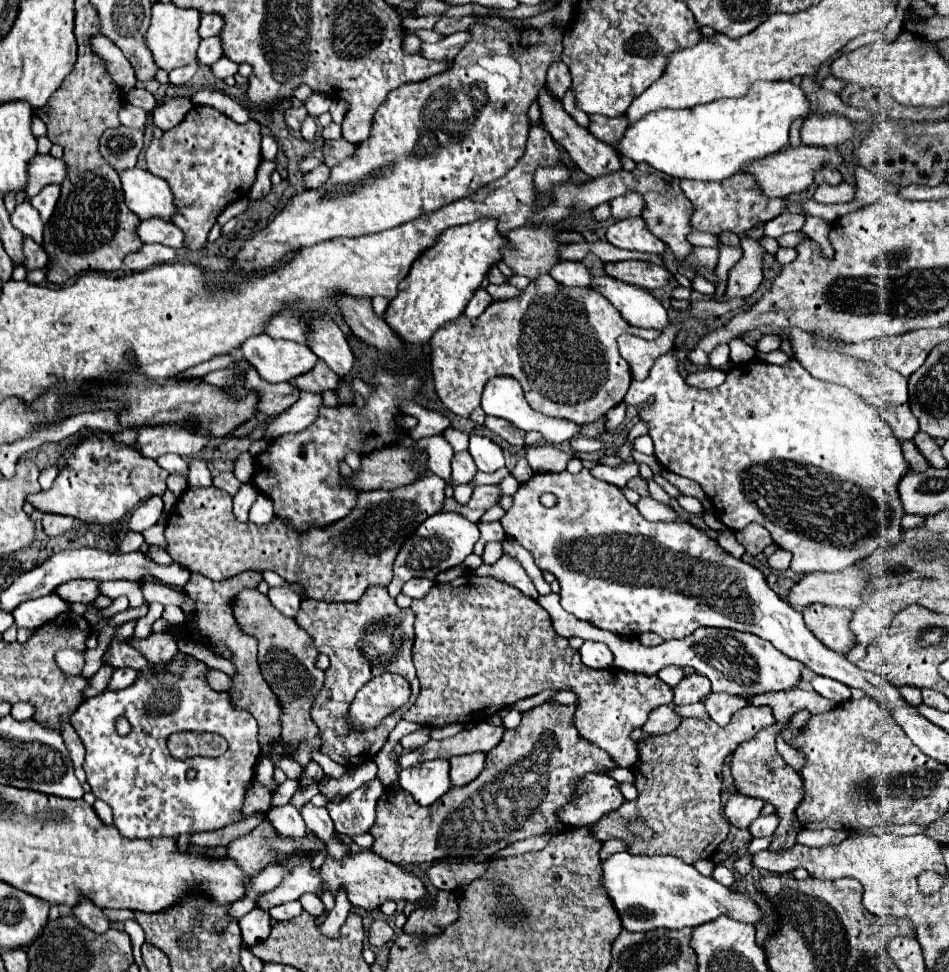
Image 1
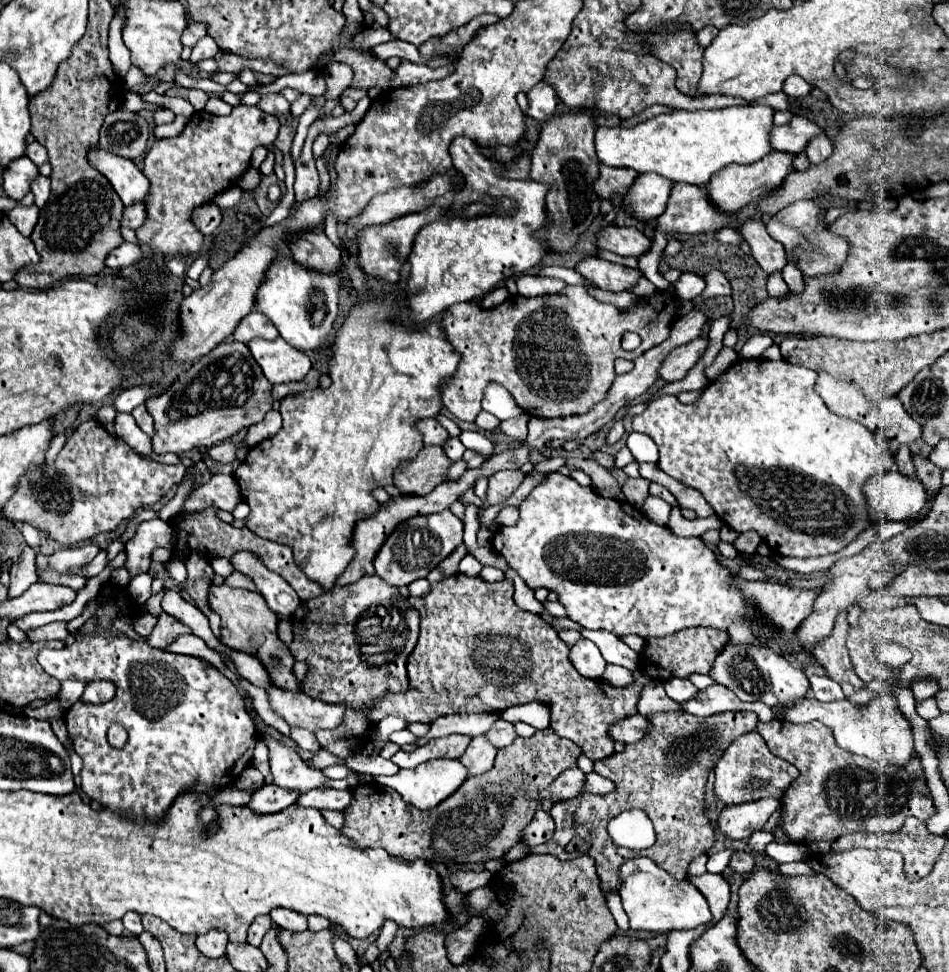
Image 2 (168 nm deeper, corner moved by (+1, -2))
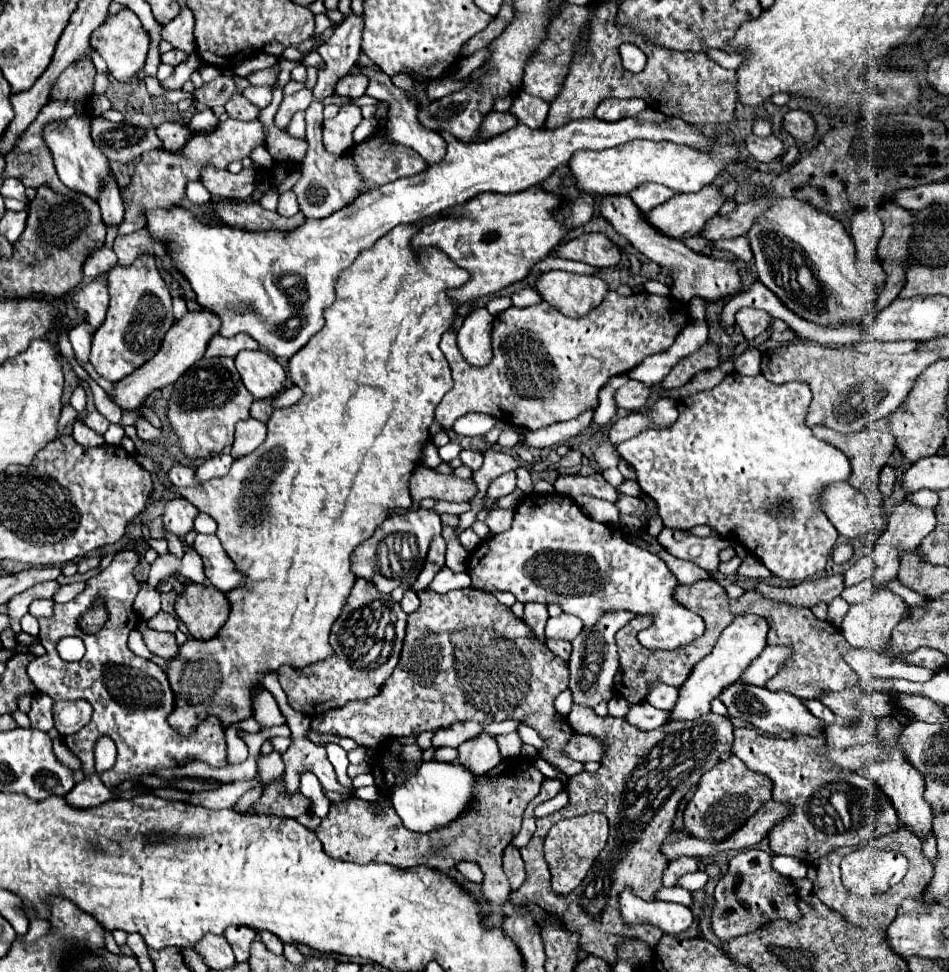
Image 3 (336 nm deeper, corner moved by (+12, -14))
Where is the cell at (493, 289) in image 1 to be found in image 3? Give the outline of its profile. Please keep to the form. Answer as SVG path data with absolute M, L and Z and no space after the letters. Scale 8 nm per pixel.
M526 285L512 295L512 303L514 303L514 307L530 307L530 305L536 305L536 303L542 303L542 301L536 295L536 289Z

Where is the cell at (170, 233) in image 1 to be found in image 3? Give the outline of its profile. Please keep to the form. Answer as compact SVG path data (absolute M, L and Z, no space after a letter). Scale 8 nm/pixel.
M112 177L104 179L100 197L98 197L98 205L102 209L102 219L106 225L120 225L122 223L124 207L122 207L122 199L120 199L120 189L112 181Z

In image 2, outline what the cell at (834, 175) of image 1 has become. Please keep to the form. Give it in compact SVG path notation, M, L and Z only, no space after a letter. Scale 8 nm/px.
M823 133L823 135L819 135L817 139L813 139L813 141L807 145L805 153L807 153L807 157L809 157L809 161L811 161L813 165L819 165L819 163L823 163L823 161L827 161L827 159L831 157L831 153L833 153L833 143L831 143L829 137Z

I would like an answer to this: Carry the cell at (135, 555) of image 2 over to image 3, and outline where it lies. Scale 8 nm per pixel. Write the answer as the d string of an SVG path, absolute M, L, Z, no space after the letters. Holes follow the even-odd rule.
M118 551L108 567L86 581L86 589L82 593L64 605L56 605L52 617L38 619L38 639L44 645L46 653L28 663L28 675L38 693L46 694L54 701L86 699L94 707L90 723L64 741L68 749L82 761L84 773L94 773L94 745L102 735L110 737L116 743L116 763L110 771L104 771L100 775L102 783L110 789L114 789L114 785L120 785L124 779L136 781L142 775L150 775L154 769L178 767L178 763L186 763L190 759L206 761L214 767L226 765L226 741L222 723L216 717L208 717L200 727L196 727L192 735L176 735L176 731L172 731L166 721L168 713L174 707L174 695L168 685L168 677L156 663L136 657L126 645L128 633L140 623L140 617L132 607L140 589L138 581L132 575L138 559L140 557L134 551ZM96 595L102 595L106 599L110 617L100 633L86 635L78 629L78 617L82 617L92 607ZM66 635L76 635L86 645L86 655L76 663L62 661L54 649L54 643Z

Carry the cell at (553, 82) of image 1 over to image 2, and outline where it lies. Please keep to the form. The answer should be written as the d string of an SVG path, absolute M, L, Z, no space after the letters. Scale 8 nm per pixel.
M539 81L529 93L527 93L527 99L529 99L529 111L527 115L537 119L537 121L547 121L555 115L555 109L557 109L557 91L547 83L547 81Z

